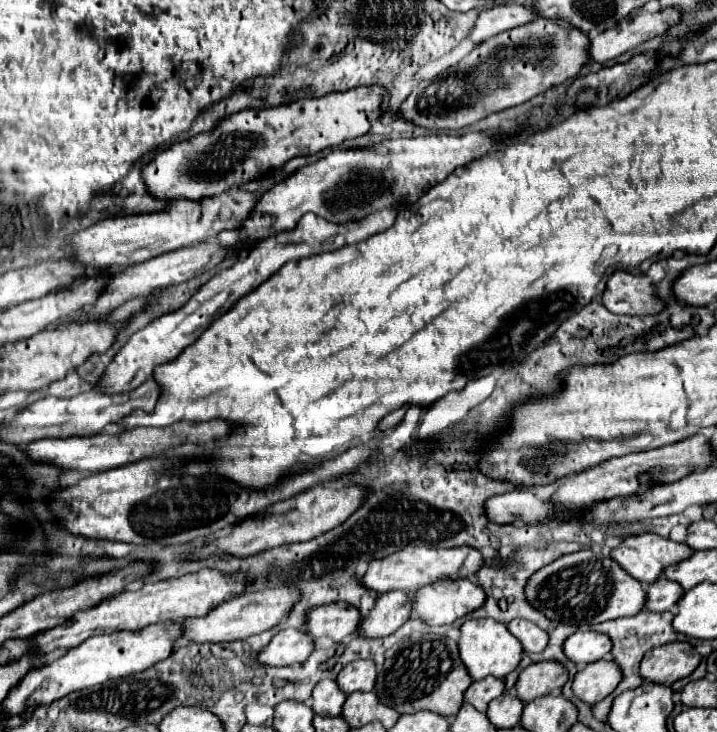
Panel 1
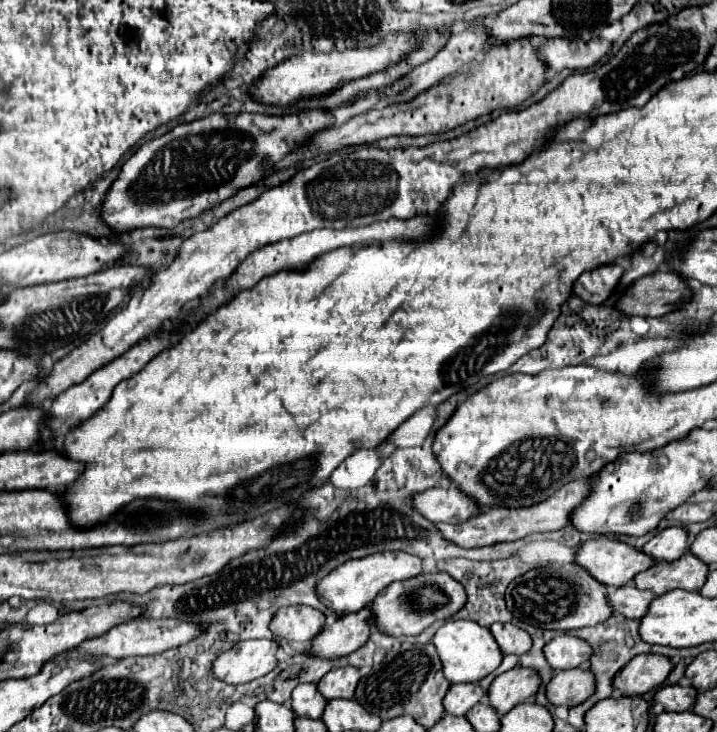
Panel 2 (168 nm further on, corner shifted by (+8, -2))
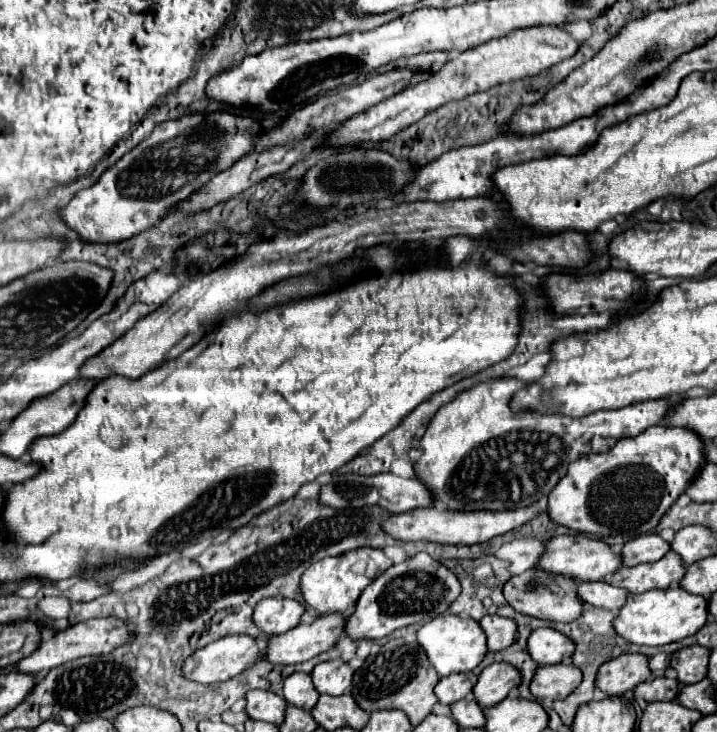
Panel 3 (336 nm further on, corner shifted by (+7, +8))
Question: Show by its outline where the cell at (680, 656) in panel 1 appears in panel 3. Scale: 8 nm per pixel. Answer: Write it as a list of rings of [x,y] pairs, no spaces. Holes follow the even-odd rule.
[[[622,655],[606,661],[596,675],[596,687],[606,695],[622,695],[632,691],[638,683],[650,677],[648,657],[642,655]]]

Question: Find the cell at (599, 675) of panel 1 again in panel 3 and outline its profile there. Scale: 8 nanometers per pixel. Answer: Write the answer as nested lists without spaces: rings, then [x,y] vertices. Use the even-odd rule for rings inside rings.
[[[558,663],[548,667],[538,667],[530,683],[530,693],[536,699],[566,699],[578,685],[580,673],[572,665]]]

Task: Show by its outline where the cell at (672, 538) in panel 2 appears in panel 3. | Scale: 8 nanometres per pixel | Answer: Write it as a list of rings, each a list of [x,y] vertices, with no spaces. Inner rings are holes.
[[[644,533],[638,535],[634,539],[630,539],[628,543],[624,543],[620,557],[622,557],[622,565],[624,567],[636,567],[640,563],[652,563],[662,559],[668,551],[666,551],[666,541],[656,535],[656,533]]]

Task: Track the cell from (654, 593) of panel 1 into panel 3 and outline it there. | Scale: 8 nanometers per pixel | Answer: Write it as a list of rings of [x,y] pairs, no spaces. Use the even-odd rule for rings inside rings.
[[[596,581],[596,583],[580,583],[578,597],[582,599],[582,603],[590,607],[600,607],[600,609],[616,613],[618,605],[626,601],[628,593],[622,593],[622,589],[614,589],[612,585],[606,585],[604,581]]]

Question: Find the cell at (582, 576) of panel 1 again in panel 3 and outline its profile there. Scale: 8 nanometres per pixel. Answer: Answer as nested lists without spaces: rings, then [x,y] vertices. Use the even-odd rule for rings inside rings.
[[[528,569],[504,585],[504,597],[510,607],[514,607],[518,613],[546,619],[546,621],[574,621],[574,617],[580,617],[582,613],[582,601],[574,597],[576,583],[564,577],[550,577],[550,573],[542,573],[538,569]]]

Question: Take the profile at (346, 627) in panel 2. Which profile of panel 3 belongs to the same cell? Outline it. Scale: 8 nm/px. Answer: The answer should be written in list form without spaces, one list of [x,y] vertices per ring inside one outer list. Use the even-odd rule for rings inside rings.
[[[344,615],[316,617],[310,625],[298,625],[268,639],[266,661],[272,665],[298,665],[336,645],[344,633]]]

